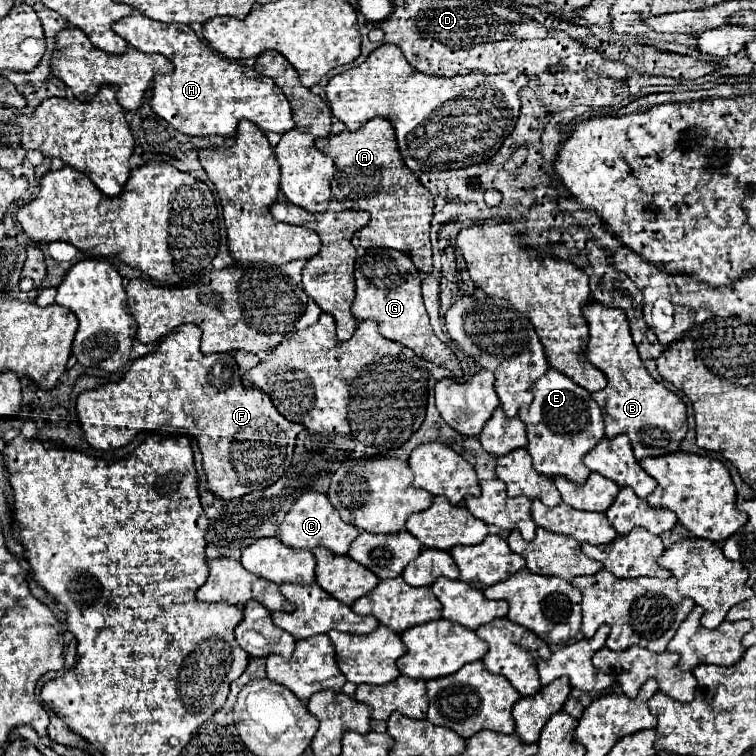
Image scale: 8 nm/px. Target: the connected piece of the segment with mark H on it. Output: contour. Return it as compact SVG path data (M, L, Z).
M129 15L115 21L111 29L135 49L161 53L173 63L175 71L171 75L157 75L153 79L151 107L159 117L175 125L177 131L187 135L233 137L241 119L253 121L265 133L287 133L295 127L287 97L269 77L215 53L189 25L165 25L145 15Z

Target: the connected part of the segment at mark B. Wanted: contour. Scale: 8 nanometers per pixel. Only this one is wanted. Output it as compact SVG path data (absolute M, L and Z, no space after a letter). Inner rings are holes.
M587 303L583 307L583 315L589 325L587 359L607 375L607 387L591 393L591 399L597 401L605 421L605 435L613 439L615 435L625 433L631 439L637 461L679 451L679 443L687 433L685 405L673 391L657 383L647 373L631 339L629 321L623 309Z

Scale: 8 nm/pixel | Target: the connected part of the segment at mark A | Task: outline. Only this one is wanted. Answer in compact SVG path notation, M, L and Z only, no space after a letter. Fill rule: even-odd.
M375 117L357 131L343 131L315 139L319 151L329 155L335 163L331 191L339 203L349 209L363 209L371 213L371 221L353 235L355 247L391 247L405 251L421 273L431 273L431 243L429 223L433 217L431 193L419 183L413 171L405 165L393 125Z

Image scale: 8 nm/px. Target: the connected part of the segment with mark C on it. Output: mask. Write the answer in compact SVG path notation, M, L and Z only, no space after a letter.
M307 491L295 499L289 513L285 515L285 521L279 527L279 539L293 549L315 549L315 547L327 547L335 555L345 555L349 549L349 543L359 535L359 531L353 525L347 525L339 511L329 503L329 499L323 493Z

